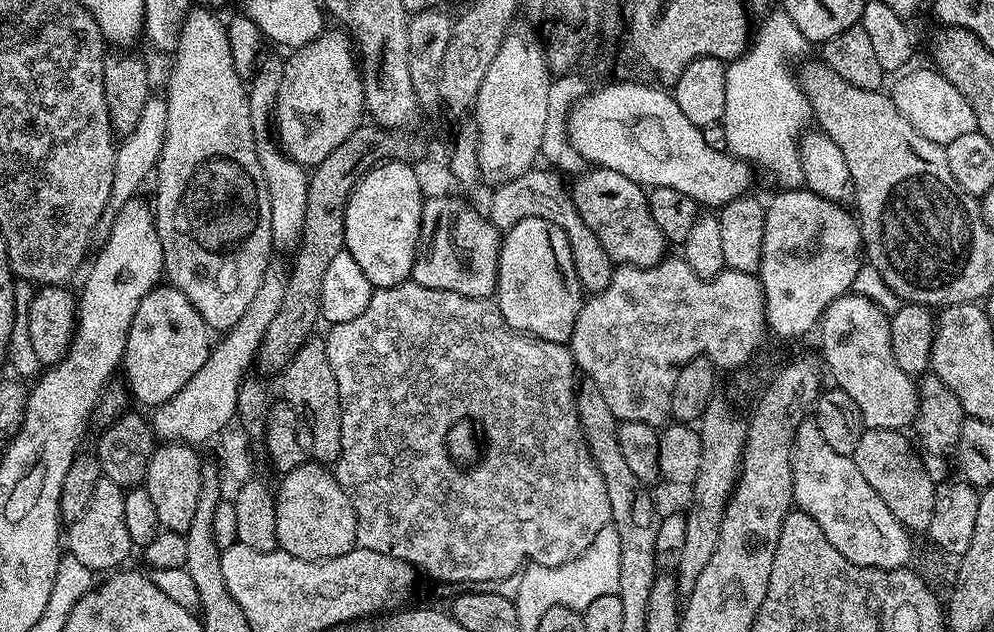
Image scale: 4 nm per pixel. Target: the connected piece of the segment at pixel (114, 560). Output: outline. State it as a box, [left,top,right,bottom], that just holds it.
[67,478,134,574]

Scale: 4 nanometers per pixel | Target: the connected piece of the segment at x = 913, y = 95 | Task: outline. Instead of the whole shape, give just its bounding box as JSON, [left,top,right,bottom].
[890,68,977,146]

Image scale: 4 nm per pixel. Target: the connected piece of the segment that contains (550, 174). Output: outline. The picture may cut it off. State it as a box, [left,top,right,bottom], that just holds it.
[486,170,614,293]

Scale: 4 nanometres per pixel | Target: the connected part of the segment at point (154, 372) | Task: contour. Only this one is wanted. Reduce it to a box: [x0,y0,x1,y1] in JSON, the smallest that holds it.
[122,286,210,406]

